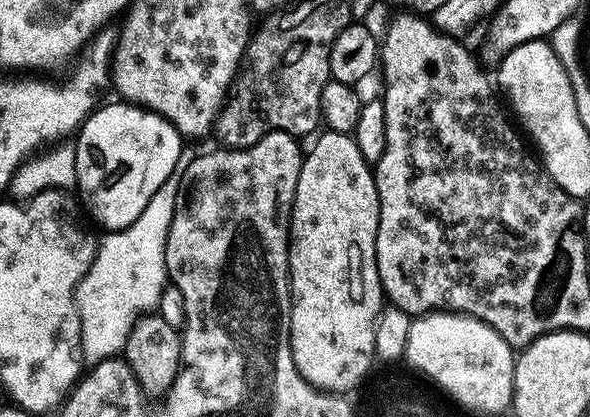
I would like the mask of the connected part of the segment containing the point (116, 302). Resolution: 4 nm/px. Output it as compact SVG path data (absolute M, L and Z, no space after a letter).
M172 173L168 181L164 181L156 193L152 193L152 201L144 205L144 213L140 213L132 225L119 231L106 231L101 236L96 257L86 276L78 283L74 300L78 303L78 315L82 319L82 354L91 364L121 356L125 352L128 333L132 333L138 319L157 308L162 290L168 286L166 238L176 209L178 180L179 176Z

